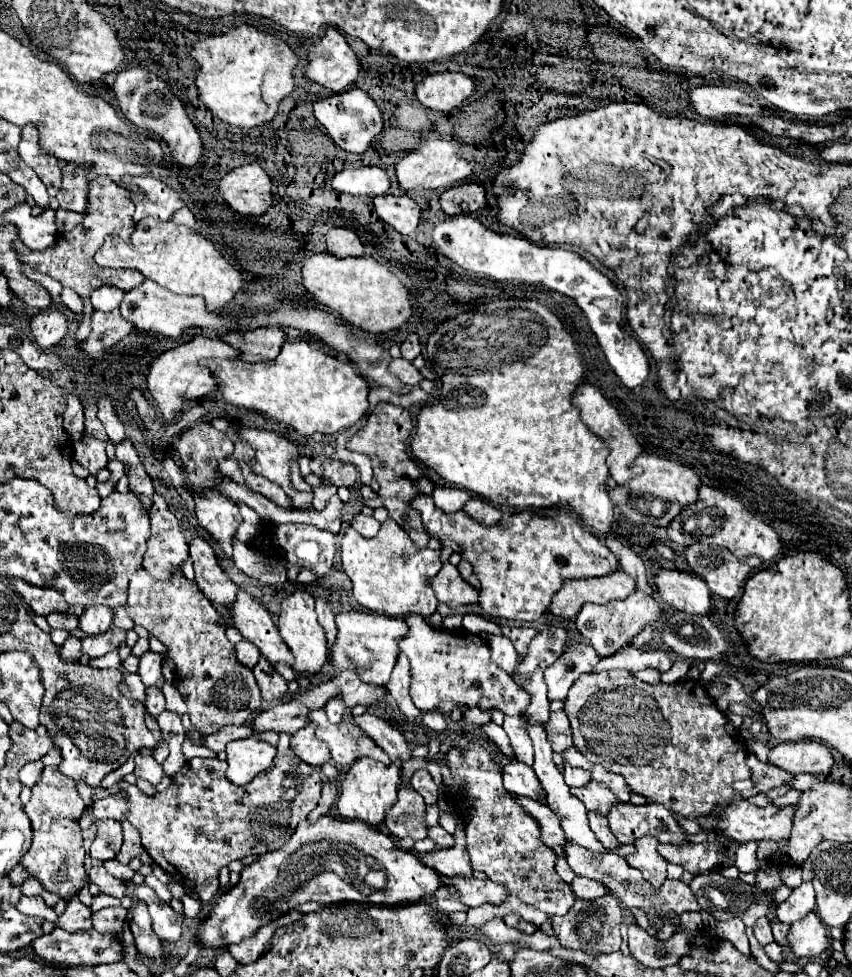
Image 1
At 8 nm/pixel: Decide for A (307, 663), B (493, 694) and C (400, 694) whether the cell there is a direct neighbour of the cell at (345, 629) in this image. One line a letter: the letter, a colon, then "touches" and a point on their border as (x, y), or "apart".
A: touches (327, 657)
B: touches (402, 636)
C: touches (392, 669)

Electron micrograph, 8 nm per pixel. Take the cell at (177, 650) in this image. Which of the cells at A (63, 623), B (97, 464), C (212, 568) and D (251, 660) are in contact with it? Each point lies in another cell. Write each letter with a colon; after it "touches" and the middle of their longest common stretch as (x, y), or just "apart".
A: apart
B: apart
C: touches (205, 595)
D: touches (239, 661)

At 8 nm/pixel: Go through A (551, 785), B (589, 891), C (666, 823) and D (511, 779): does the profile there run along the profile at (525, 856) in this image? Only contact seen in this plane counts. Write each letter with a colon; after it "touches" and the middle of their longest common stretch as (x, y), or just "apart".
A: apart
B: touches (571, 892)
C: apart
D: touches (502, 782)

